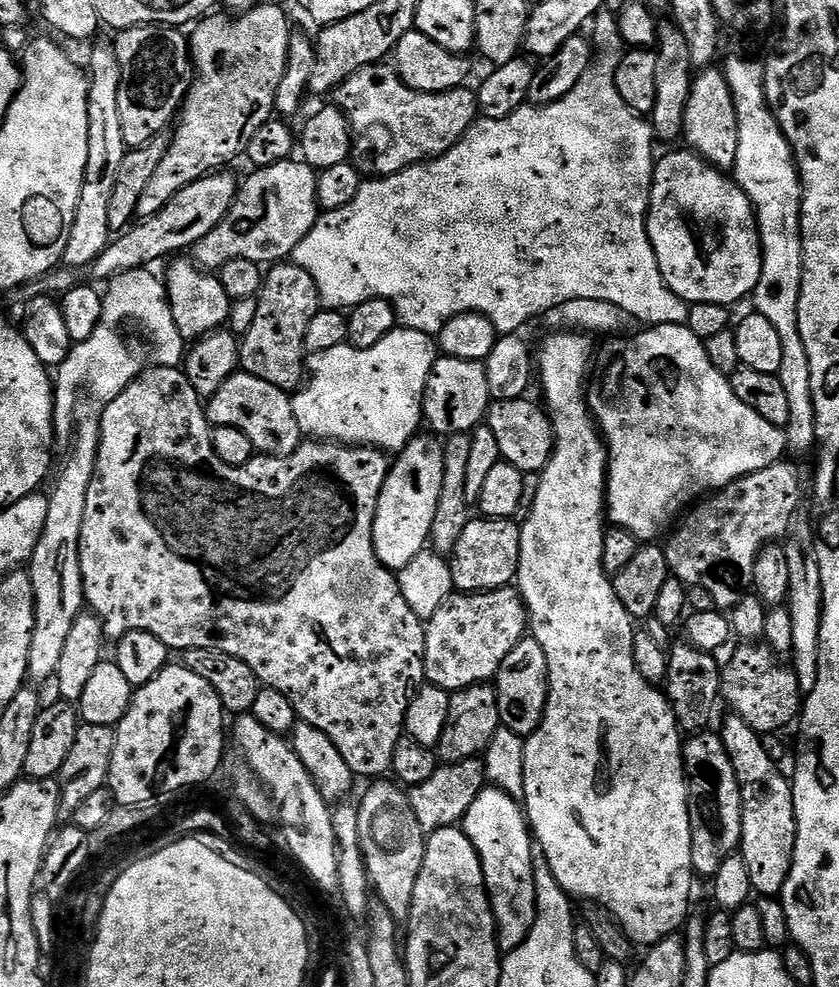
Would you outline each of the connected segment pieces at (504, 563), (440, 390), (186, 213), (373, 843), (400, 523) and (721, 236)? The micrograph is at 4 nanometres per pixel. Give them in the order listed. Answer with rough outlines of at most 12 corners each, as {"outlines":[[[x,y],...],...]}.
{"outlines":[[[469,519],[450,554],[457,593],[507,588],[520,561],[515,519]],[[441,355],[426,382],[423,419],[440,438],[485,423],[481,361]],[[217,170],[129,227],[93,262],[111,282],[191,249],[232,209],[238,180]],[[395,783],[360,798],[368,879],[407,921],[426,833]],[[424,434],[391,461],[372,541],[404,568],[432,535],[444,449]],[[690,150],[655,161],[648,237],[689,306],[762,274],[756,212]]]}

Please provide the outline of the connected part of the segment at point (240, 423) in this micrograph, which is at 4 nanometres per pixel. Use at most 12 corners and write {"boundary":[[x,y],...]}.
{"boundary":[[243,370],[206,404],[257,453],[301,447],[289,393]]}

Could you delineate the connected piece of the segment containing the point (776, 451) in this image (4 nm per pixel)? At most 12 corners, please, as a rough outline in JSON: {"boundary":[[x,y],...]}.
{"boundary":[[687,324],[645,327],[587,401],[607,519],[656,542],[781,463]]}

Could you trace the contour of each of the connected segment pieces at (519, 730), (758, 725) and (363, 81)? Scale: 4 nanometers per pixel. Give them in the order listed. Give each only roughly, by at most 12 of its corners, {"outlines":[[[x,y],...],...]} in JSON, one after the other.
{"outlines":[[[520,640],[494,687],[501,725],[532,736],[548,701],[542,646]],[[739,645],[724,702],[760,735],[799,717],[795,672],[766,646]],[[388,66],[336,89],[351,163],[393,176],[447,154],[476,92],[416,92]]]}

